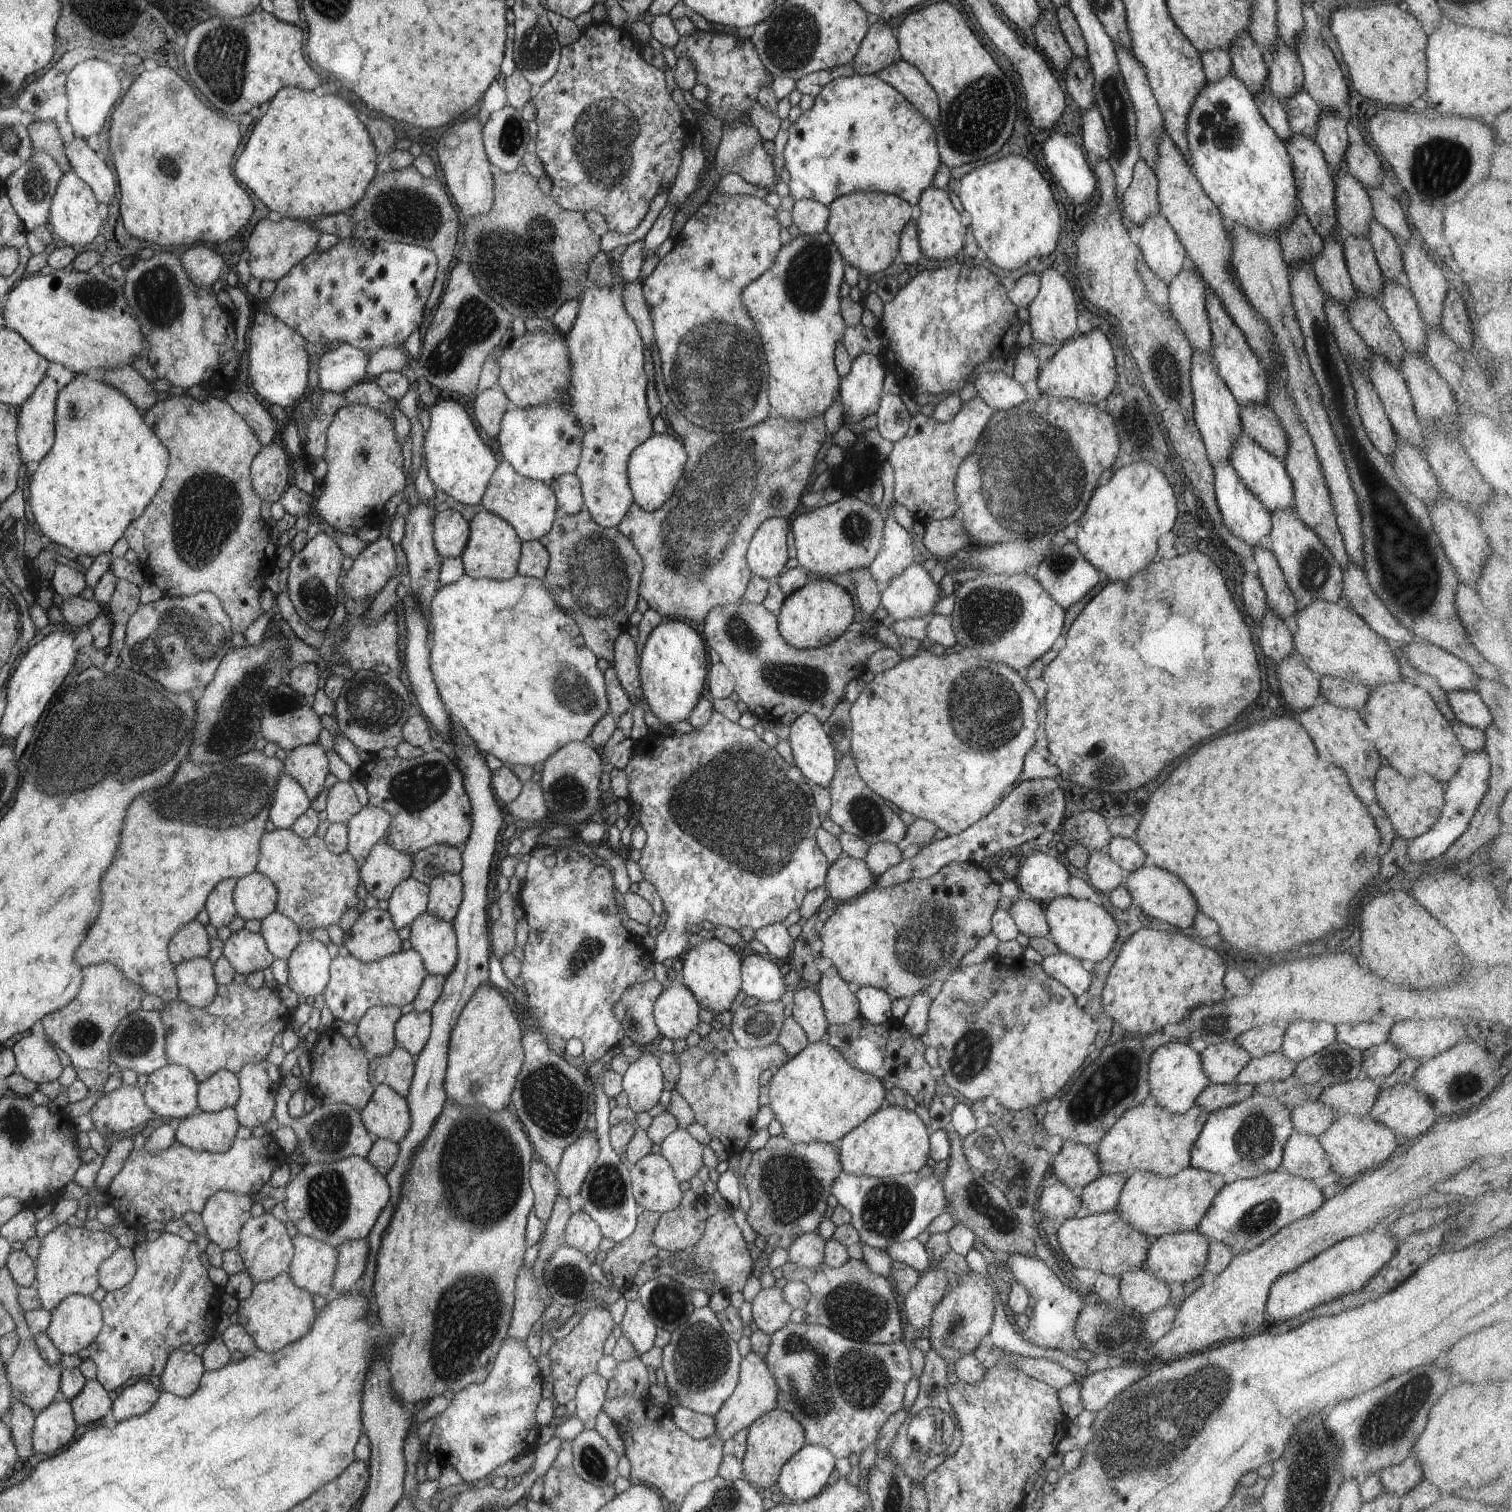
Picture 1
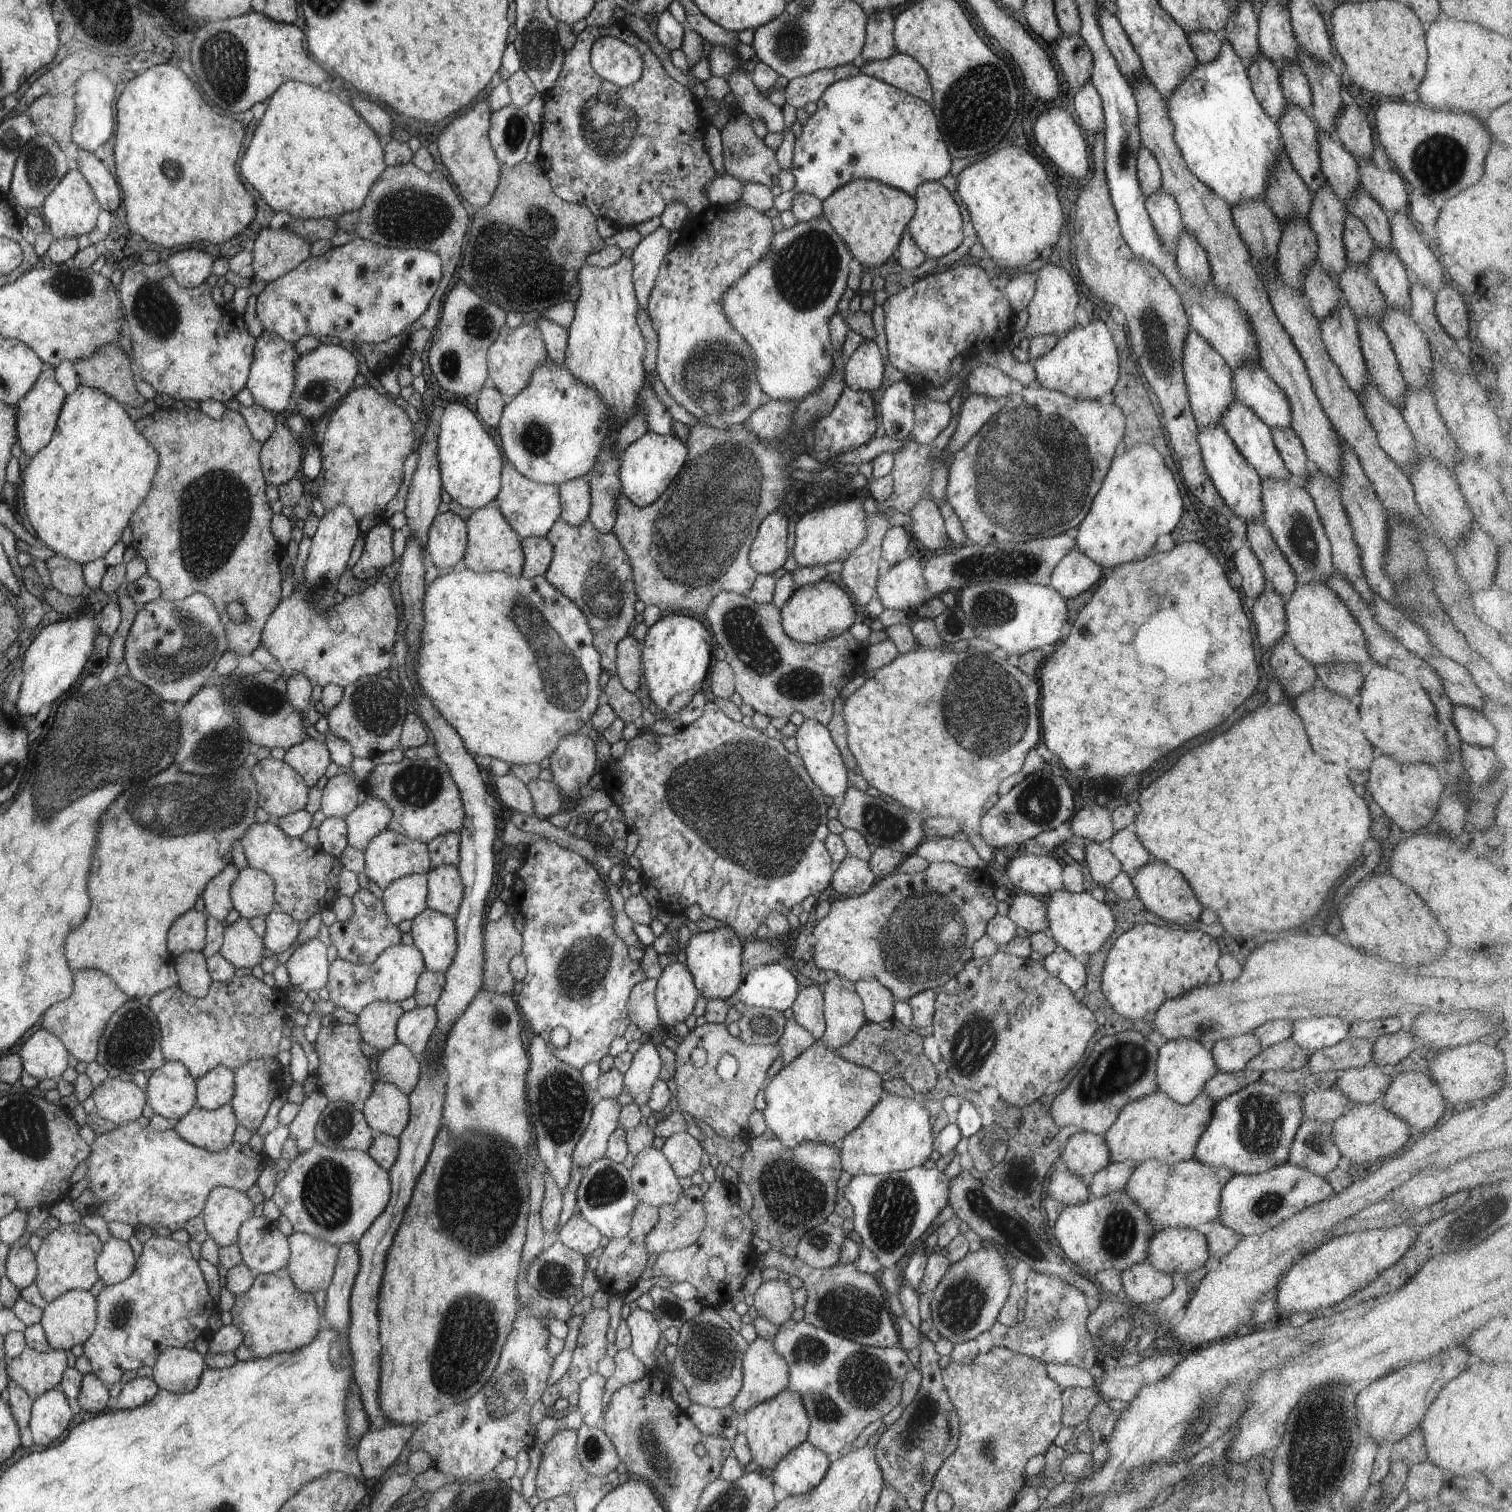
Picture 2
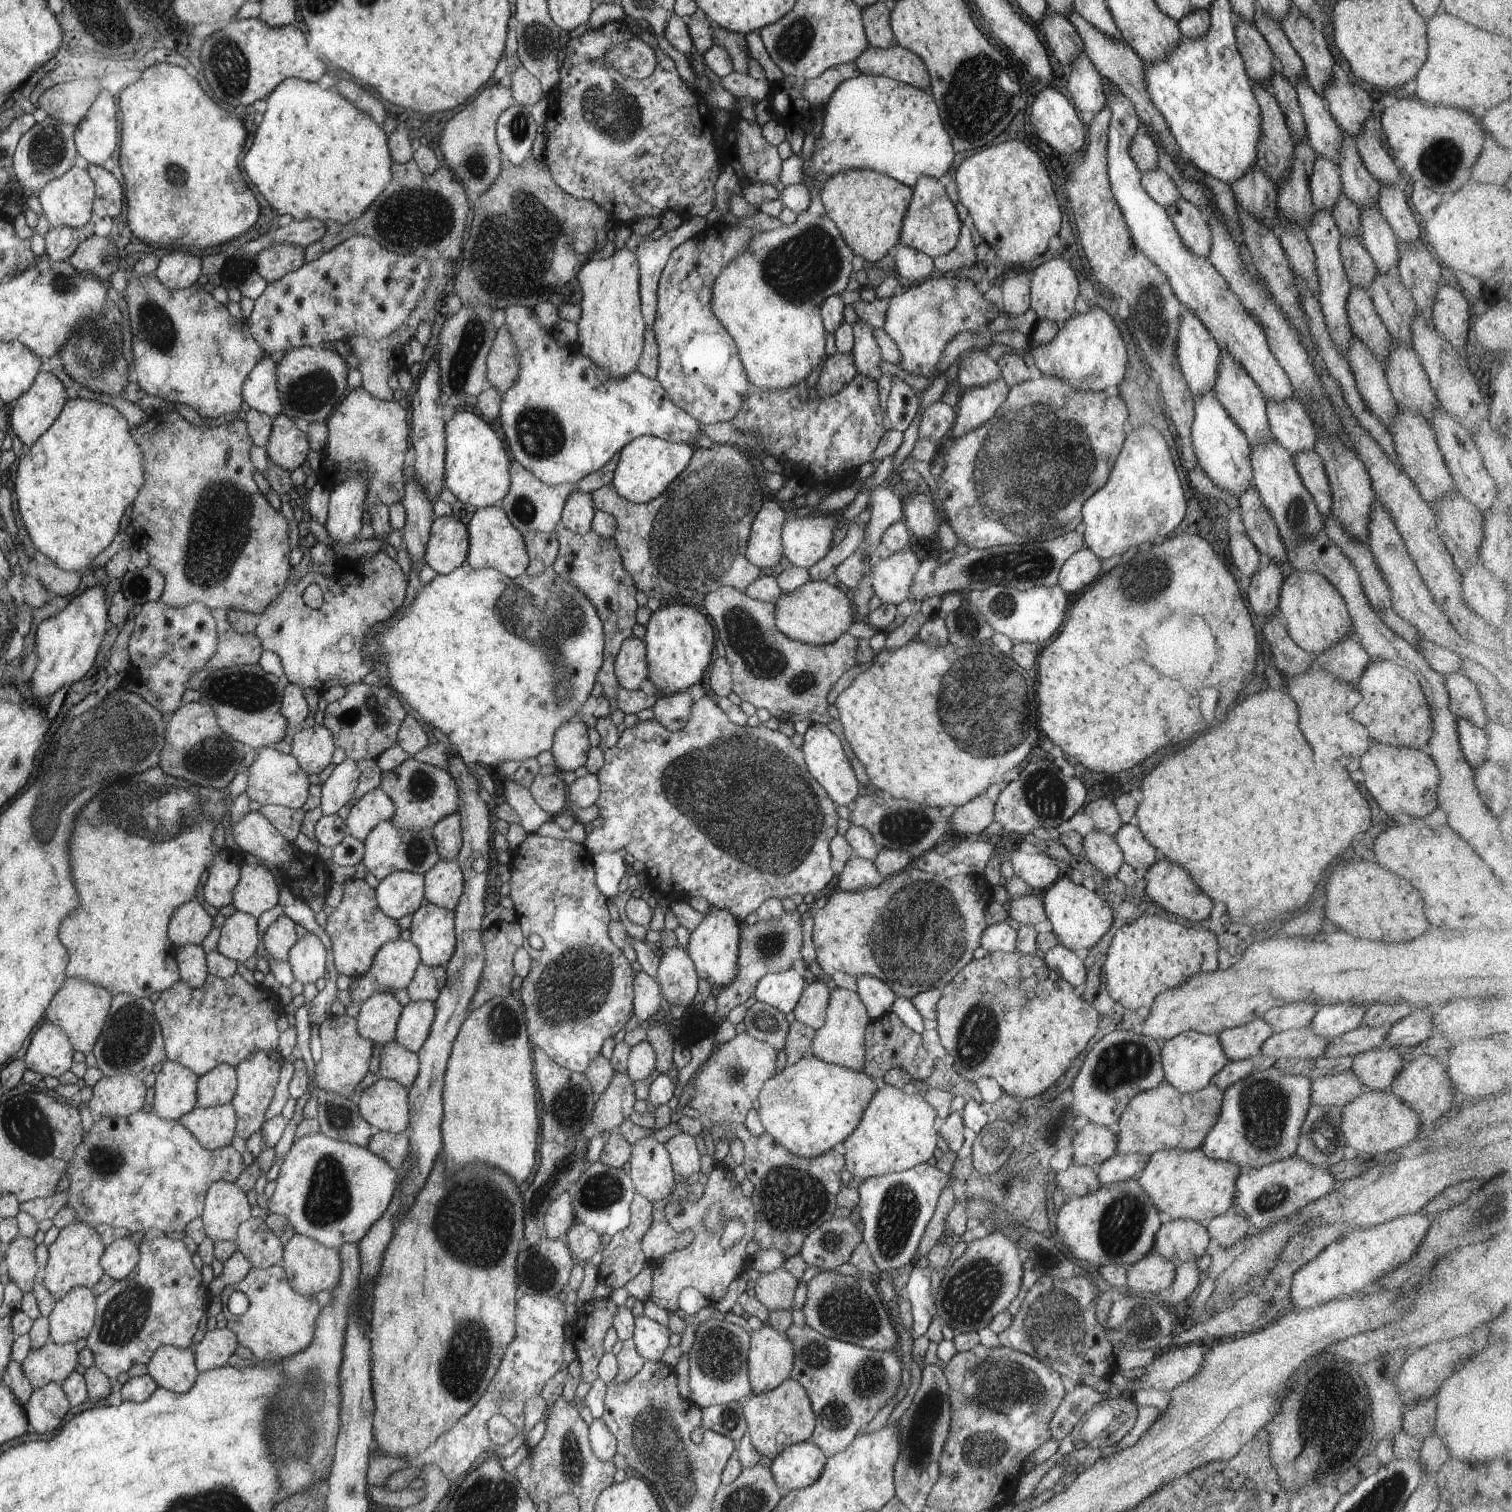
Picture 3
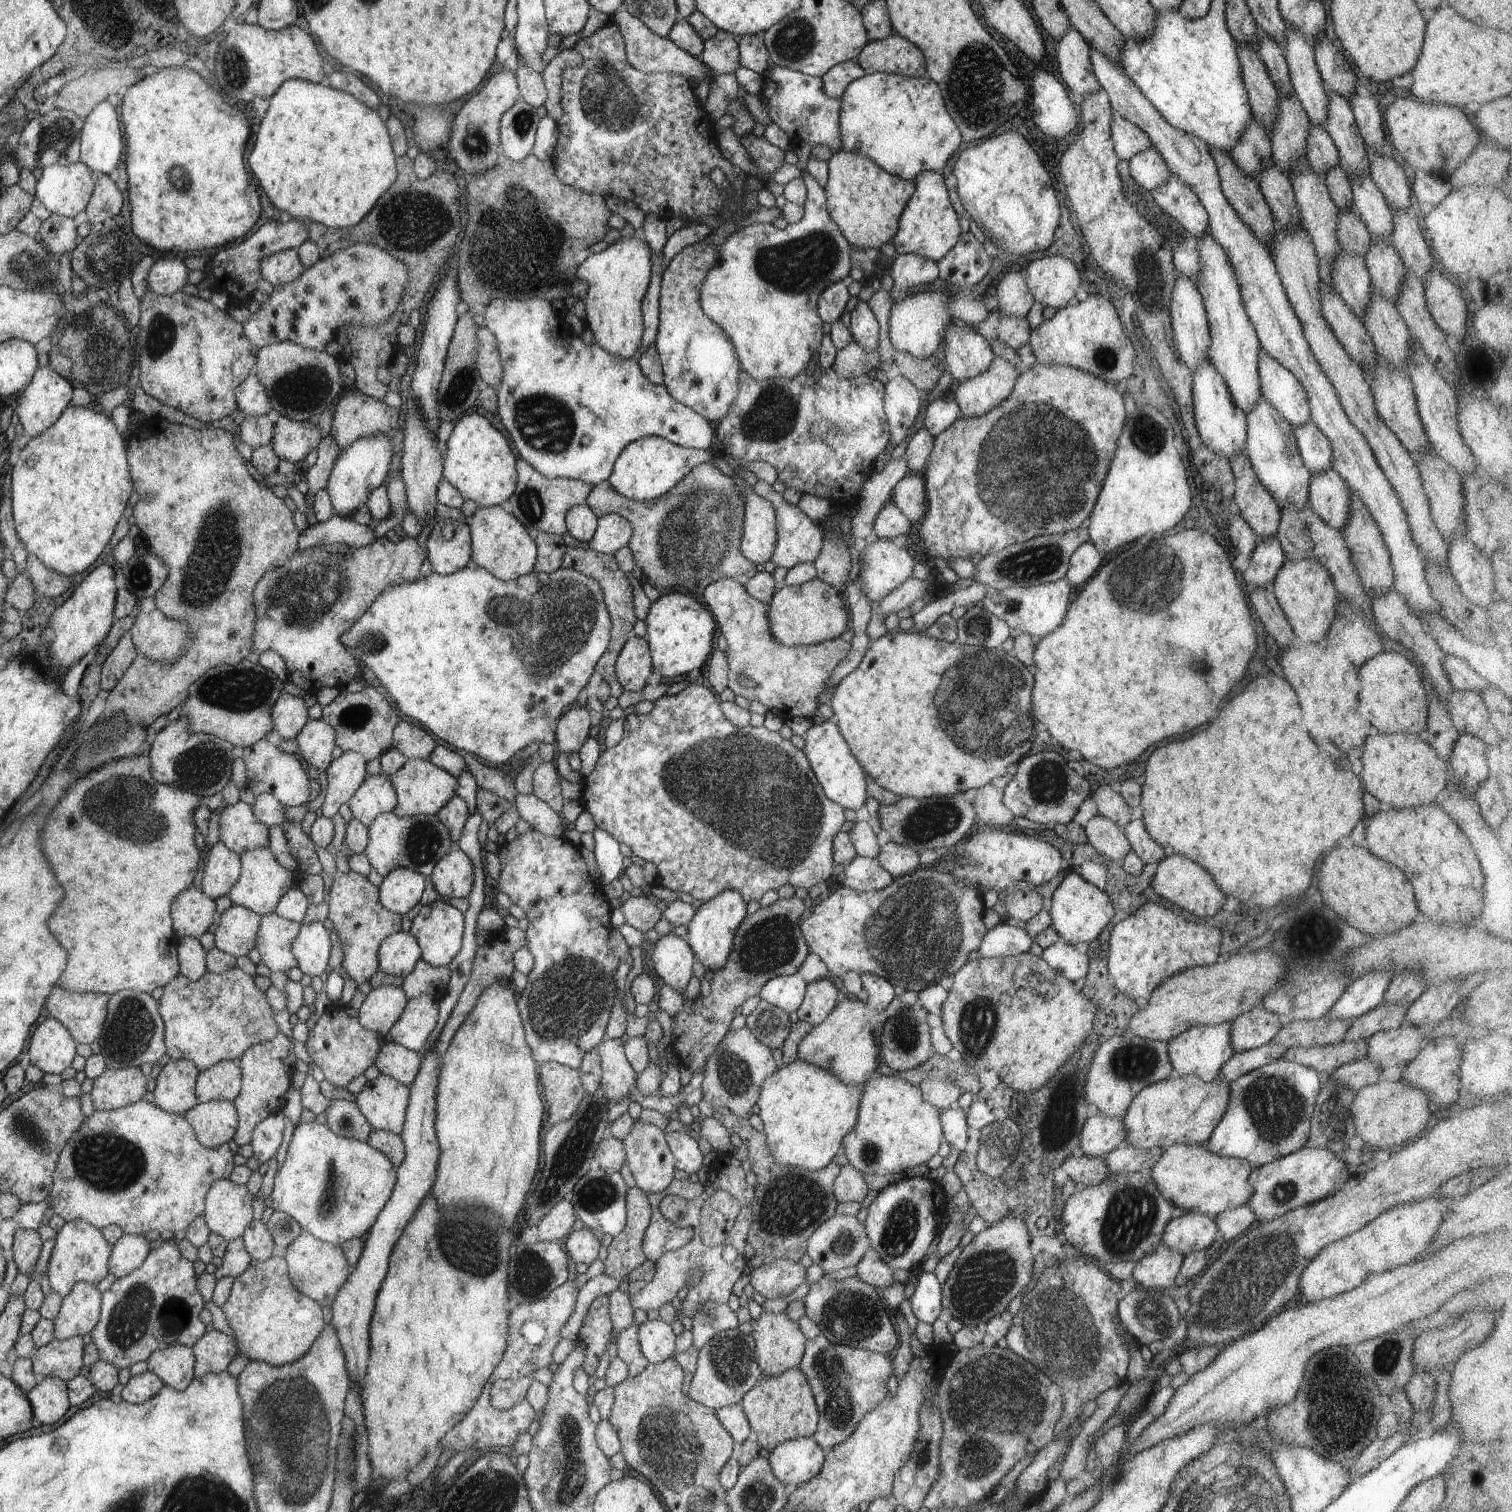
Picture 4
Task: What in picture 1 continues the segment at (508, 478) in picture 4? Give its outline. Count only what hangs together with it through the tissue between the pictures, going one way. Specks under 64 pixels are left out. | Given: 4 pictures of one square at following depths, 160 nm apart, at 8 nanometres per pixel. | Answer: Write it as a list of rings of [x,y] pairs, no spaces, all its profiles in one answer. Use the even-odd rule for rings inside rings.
[[[440,400],[438,404],[428,407],[430,426],[425,430],[423,459],[426,462],[429,479],[436,490],[442,490],[462,504],[476,506],[481,504],[485,492],[497,470],[496,458],[490,448],[480,438],[476,426],[472,424],[466,410],[454,400]]]

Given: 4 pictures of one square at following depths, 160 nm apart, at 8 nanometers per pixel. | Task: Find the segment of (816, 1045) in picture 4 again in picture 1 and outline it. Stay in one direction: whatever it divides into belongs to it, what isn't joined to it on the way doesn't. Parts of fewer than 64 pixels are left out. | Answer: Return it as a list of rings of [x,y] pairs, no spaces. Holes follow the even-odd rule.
[[[834,965],[821,974],[817,986],[830,1025],[843,1025],[860,1016],[856,993],[850,990],[849,982],[839,975]]]

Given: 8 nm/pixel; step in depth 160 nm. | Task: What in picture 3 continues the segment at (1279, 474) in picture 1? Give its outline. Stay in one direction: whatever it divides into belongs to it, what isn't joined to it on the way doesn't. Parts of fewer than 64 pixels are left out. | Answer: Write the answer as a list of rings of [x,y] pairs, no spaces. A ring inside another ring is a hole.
[[[1220,350],[1218,376],[1216,376],[1216,384],[1213,388],[1216,390],[1216,396],[1218,396],[1220,404],[1226,408],[1228,416],[1238,424],[1238,428],[1242,428],[1242,432],[1246,434],[1251,446],[1260,444],[1262,440],[1271,436],[1266,411],[1267,405],[1262,390],[1252,380],[1252,376],[1242,368],[1242,364],[1236,362],[1234,356],[1230,356],[1228,352],[1222,352],[1222,350]]]

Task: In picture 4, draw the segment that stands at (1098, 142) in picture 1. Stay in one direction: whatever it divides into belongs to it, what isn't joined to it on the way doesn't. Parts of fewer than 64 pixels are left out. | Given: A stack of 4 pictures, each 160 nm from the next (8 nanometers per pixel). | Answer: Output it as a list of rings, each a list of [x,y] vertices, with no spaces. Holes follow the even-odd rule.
[[[1072,26],[1056,40],[1058,70],[1074,99],[1080,97],[1083,100],[1090,92],[1101,88],[1092,70],[1090,48],[1084,36]]]

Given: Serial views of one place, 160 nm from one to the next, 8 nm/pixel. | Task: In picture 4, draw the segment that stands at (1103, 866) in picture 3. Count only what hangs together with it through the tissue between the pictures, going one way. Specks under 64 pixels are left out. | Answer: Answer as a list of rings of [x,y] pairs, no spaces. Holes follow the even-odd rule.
[[[1100,814],[1085,824],[1084,832],[1087,842],[1102,858],[1122,861],[1131,851],[1130,843],[1124,836],[1123,827]]]

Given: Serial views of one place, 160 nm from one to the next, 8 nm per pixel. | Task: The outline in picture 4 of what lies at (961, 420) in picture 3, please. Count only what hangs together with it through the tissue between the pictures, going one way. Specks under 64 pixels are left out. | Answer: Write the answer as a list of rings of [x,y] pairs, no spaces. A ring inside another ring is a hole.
[[[994,356],[990,368],[975,378],[964,380],[954,390],[954,400],[960,408],[961,417],[984,417],[997,408],[1010,394],[1022,370]]]

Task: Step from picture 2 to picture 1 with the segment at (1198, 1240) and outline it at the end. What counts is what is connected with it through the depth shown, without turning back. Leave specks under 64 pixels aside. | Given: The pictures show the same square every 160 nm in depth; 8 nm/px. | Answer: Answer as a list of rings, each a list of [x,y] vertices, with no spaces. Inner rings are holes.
[[[1197,1230],[1162,1235],[1151,1242],[1143,1268],[1147,1273],[1166,1284],[1184,1285],[1185,1282],[1192,1282],[1204,1272],[1210,1243],[1211,1241]]]

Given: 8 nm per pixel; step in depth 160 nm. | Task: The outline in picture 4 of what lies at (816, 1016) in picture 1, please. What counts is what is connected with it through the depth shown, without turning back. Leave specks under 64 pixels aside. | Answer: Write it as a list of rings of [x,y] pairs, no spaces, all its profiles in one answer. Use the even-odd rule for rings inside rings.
[[[827,978],[807,983],[804,1001],[796,1010],[799,1021],[808,1022],[812,1027],[822,1024],[841,998],[838,988]]]

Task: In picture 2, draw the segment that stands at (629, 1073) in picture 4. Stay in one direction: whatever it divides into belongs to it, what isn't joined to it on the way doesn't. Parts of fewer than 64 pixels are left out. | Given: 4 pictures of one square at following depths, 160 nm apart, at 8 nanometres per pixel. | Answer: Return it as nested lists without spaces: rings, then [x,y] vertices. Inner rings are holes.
[[[600,1098],[593,1121],[573,1152],[574,1169],[584,1171],[594,1160],[606,1155],[610,1136],[618,1129],[621,1110],[617,1098]]]

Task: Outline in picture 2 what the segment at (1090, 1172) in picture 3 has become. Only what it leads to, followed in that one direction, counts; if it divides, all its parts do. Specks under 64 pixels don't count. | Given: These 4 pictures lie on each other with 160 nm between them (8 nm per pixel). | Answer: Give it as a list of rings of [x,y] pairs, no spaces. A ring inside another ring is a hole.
[[[1052,1170],[1050,1182],[1048,1182],[1048,1195],[1057,1200],[1060,1208],[1066,1205],[1085,1204],[1091,1199],[1091,1193],[1087,1183],[1068,1170],[1056,1172]]]

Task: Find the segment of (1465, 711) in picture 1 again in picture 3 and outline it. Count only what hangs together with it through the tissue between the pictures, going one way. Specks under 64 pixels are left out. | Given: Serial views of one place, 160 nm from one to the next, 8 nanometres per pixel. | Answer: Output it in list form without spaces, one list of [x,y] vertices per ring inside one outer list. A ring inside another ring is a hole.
[[[1457,718],[1457,731],[1464,756],[1474,769],[1488,760],[1489,734],[1486,734],[1485,729],[1481,729],[1465,718]]]

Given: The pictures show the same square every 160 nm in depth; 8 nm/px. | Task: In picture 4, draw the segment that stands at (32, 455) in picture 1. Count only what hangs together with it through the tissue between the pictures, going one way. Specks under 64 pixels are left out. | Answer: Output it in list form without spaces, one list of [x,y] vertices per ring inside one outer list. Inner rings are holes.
[[[47,367],[39,368],[33,376],[32,382],[18,394],[18,406],[15,408],[19,422],[23,426],[24,439],[31,439],[41,435],[49,426],[61,418],[62,411],[70,404],[72,386],[68,379],[62,378],[61,373],[54,372]]]

